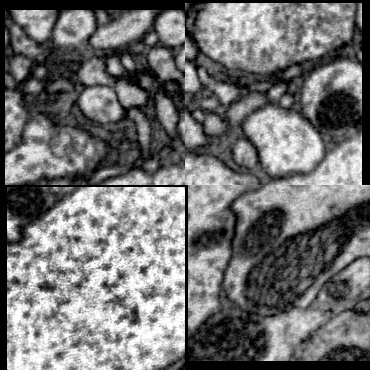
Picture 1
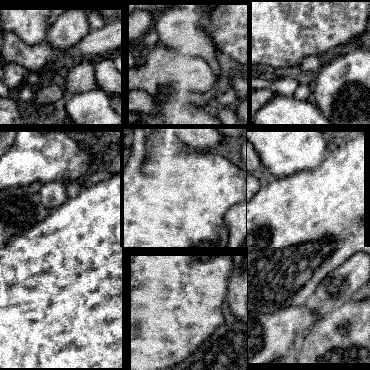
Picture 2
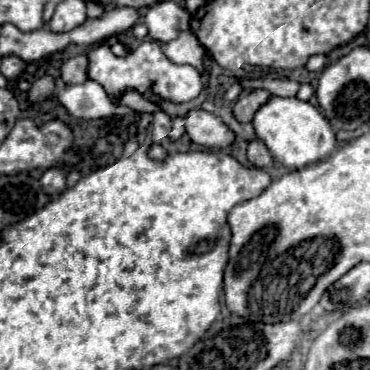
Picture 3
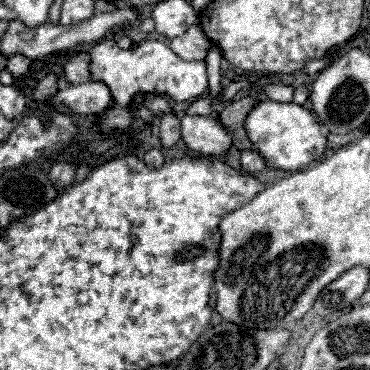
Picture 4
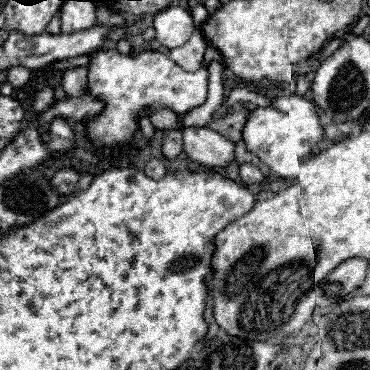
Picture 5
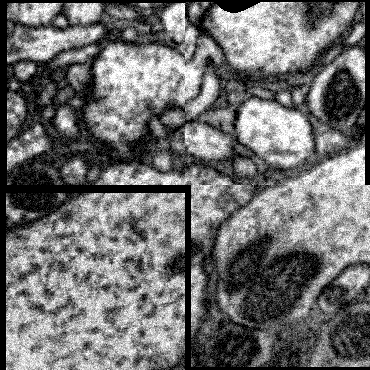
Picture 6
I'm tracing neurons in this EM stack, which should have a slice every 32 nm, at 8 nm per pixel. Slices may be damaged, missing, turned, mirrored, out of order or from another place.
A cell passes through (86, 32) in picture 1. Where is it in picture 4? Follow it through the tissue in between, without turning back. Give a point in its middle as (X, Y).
(79, 5)

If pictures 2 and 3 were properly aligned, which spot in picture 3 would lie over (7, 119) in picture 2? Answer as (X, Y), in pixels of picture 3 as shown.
(4, 108)

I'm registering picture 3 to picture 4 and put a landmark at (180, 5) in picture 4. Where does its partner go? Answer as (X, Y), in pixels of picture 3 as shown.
(174, 9)

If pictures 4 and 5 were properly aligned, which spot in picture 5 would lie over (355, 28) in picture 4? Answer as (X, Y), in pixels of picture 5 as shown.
(355, 18)

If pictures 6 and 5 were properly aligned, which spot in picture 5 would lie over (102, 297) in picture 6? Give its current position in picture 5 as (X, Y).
(97, 299)

